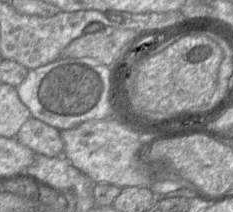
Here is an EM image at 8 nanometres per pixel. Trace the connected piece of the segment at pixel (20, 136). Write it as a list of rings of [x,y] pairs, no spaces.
[[[34,117],[21,126],[16,138],[35,154],[48,157],[63,155],[64,142],[60,131]]]

